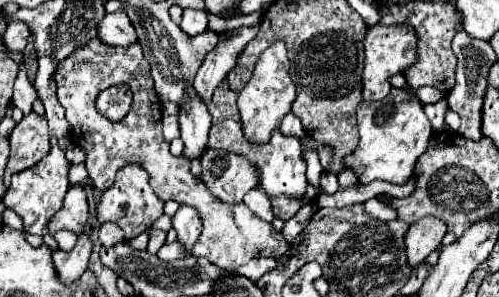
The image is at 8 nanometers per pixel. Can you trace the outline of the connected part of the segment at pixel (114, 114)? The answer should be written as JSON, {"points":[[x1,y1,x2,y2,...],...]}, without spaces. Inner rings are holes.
{"points":[[113,85,101,93,101,113,109,121,121,121,131,107,129,85]]}

